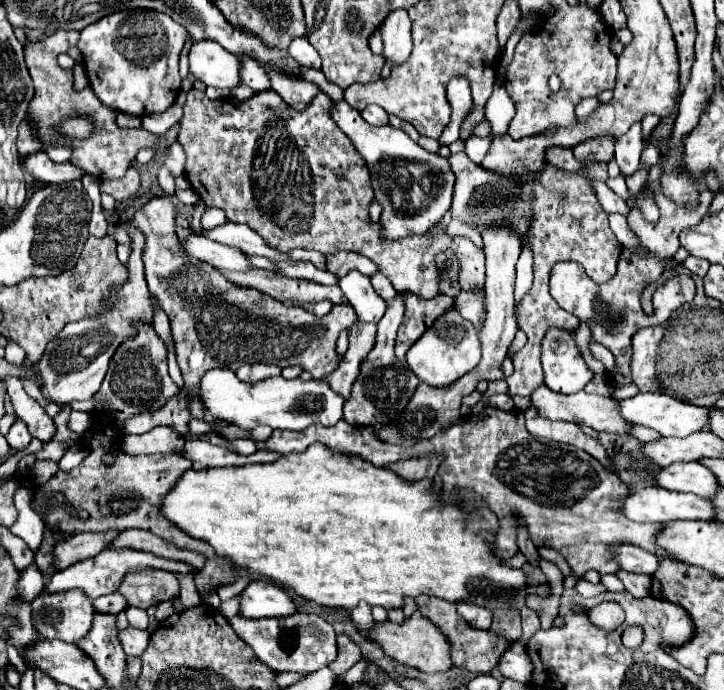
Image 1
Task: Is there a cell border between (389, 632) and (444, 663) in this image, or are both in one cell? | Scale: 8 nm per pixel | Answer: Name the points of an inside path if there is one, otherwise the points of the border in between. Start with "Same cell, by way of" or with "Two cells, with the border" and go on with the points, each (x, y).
Same cell, by way of (397, 640)

